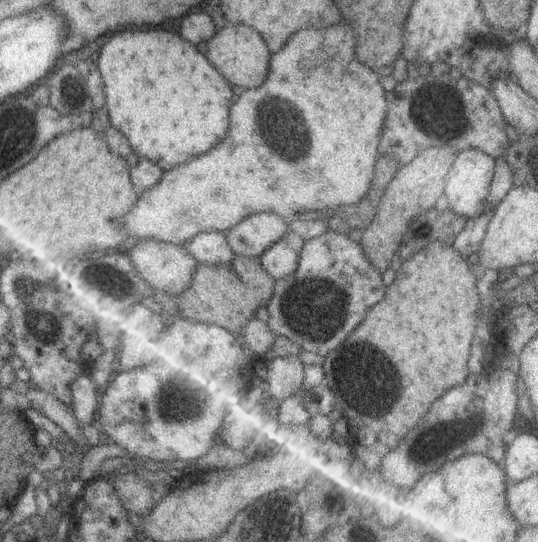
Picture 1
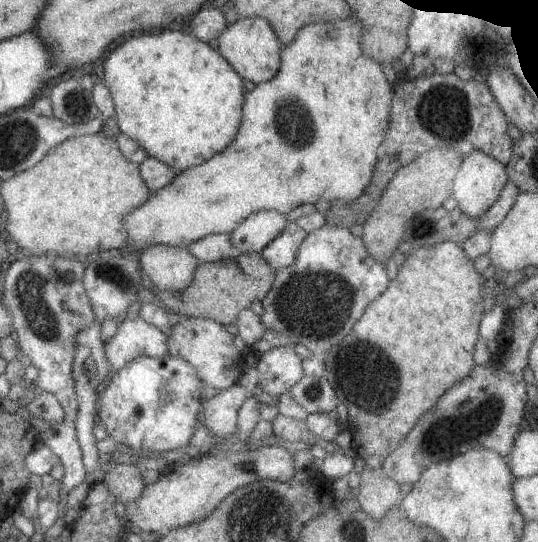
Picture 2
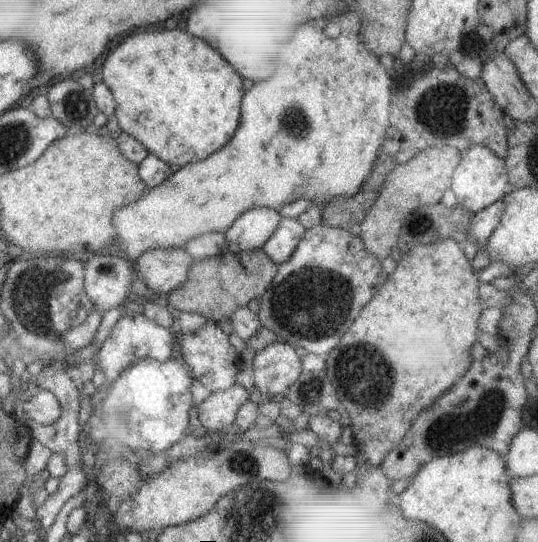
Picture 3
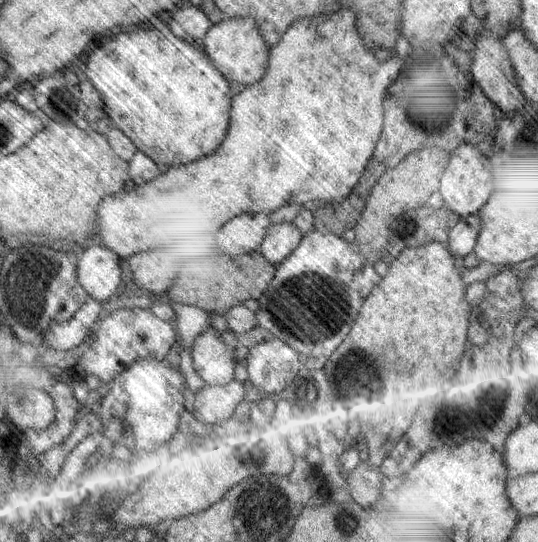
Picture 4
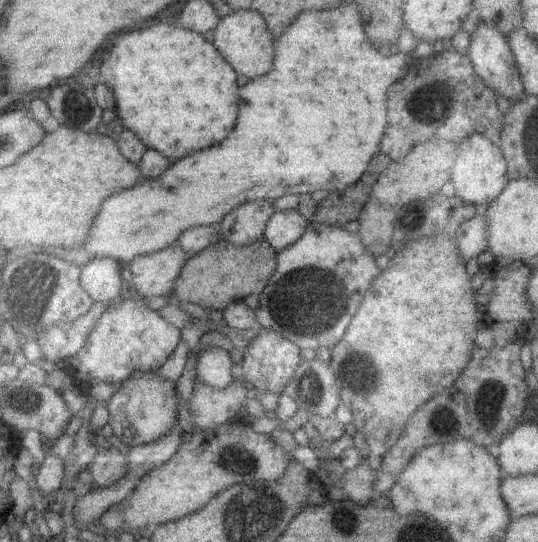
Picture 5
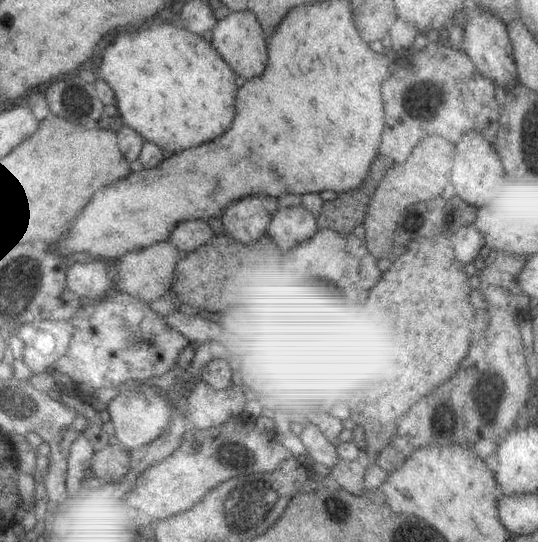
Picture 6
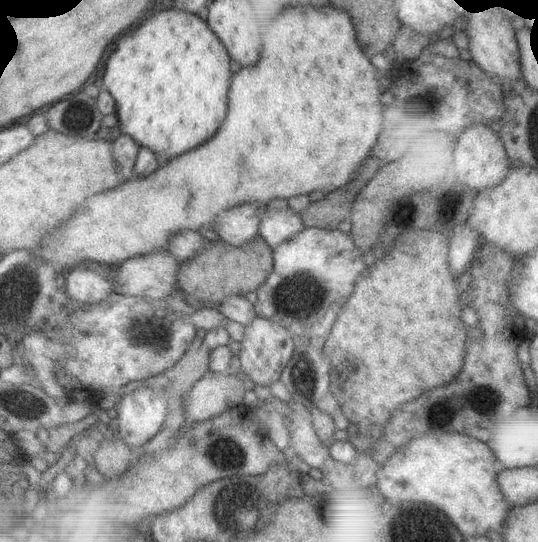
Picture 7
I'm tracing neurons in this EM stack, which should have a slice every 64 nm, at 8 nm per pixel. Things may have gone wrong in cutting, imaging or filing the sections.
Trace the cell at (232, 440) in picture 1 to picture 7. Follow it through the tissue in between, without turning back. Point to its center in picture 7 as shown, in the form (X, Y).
(212, 394)

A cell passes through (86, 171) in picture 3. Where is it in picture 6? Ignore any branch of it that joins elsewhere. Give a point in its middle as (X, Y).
(36, 193)

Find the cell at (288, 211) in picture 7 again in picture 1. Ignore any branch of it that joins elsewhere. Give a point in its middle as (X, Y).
(282, 259)

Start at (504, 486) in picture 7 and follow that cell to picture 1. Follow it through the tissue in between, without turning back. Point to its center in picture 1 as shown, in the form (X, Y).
(535, 502)

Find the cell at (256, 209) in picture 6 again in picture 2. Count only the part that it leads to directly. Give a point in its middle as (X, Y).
(254, 235)

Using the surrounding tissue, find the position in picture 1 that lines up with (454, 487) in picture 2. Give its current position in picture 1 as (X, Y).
(446, 490)

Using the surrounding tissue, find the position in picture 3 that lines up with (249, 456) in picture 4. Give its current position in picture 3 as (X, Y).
(240, 466)

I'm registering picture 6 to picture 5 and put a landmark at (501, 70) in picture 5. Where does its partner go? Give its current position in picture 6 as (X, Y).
(501, 68)

